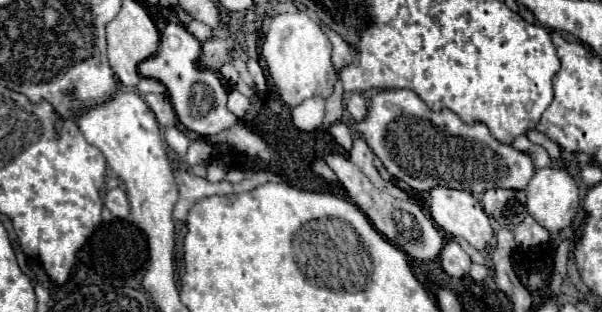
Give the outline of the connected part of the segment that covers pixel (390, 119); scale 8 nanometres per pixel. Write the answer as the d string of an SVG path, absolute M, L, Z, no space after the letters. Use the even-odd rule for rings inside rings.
M381 90L373 96L367 118L355 124L375 156L397 178L413 190L425 192L435 186L483 194L489 188L525 190L535 174L527 152L495 140L483 122L465 124L451 110L431 110L411 90Z

